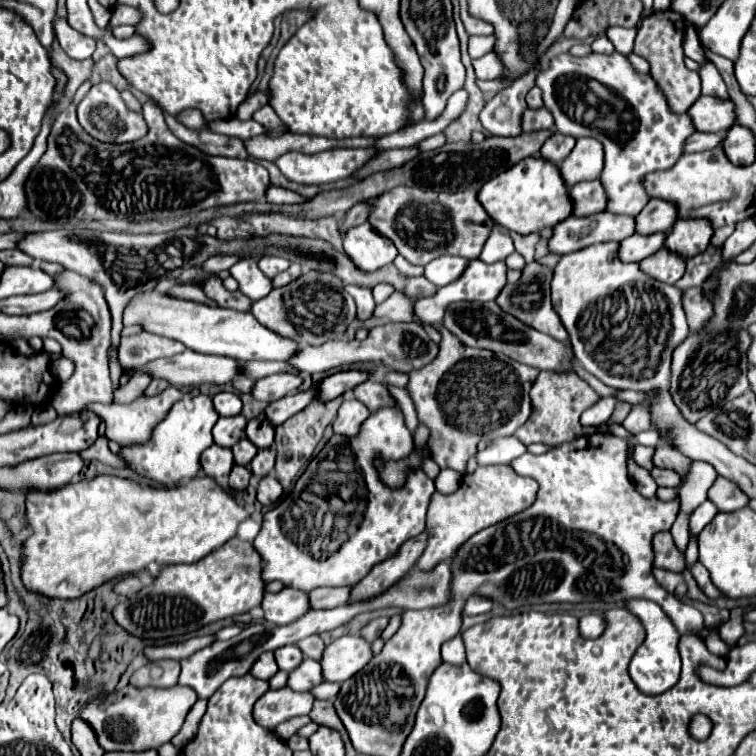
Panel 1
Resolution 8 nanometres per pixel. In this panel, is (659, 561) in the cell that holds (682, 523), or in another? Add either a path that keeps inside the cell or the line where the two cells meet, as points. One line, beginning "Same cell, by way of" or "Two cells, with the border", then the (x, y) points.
Two cells, with the border (670, 531), (672, 533), (676, 548), (679, 549), (681, 555), (685, 555)

